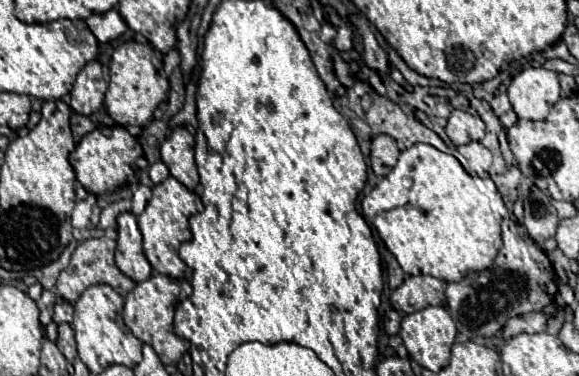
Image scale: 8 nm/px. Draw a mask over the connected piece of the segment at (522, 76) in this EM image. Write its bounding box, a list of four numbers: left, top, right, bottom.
[508,67,560,121]

